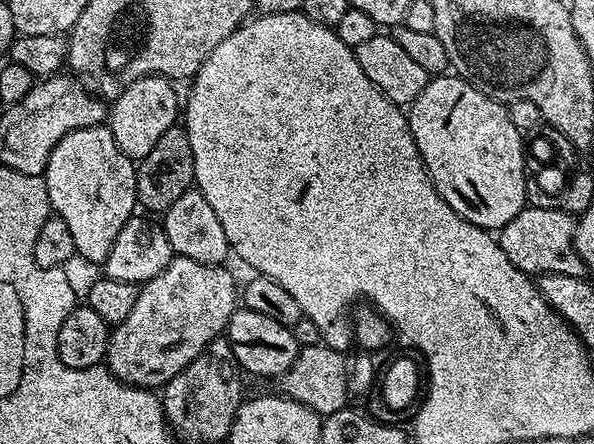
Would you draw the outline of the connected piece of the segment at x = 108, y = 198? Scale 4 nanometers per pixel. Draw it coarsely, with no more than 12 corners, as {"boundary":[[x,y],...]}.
{"boundary":[[103,124],[42,178],[78,259],[99,266],[137,212],[136,161]]}

